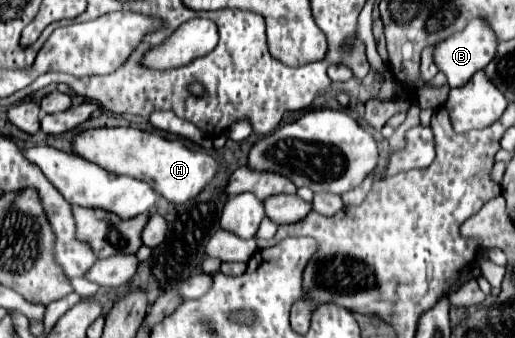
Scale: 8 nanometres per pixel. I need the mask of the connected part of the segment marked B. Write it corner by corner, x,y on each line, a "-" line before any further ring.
475,17
473,21
469,21
469,25
465,29
457,31
451,37
447,37
445,41
441,41
435,47
433,59
435,59
435,65
439,67
439,71
445,73
449,87
463,87
479,69
487,67
495,59
497,45
499,45
499,41
497,41
495,31
491,29
489,21
483,17

